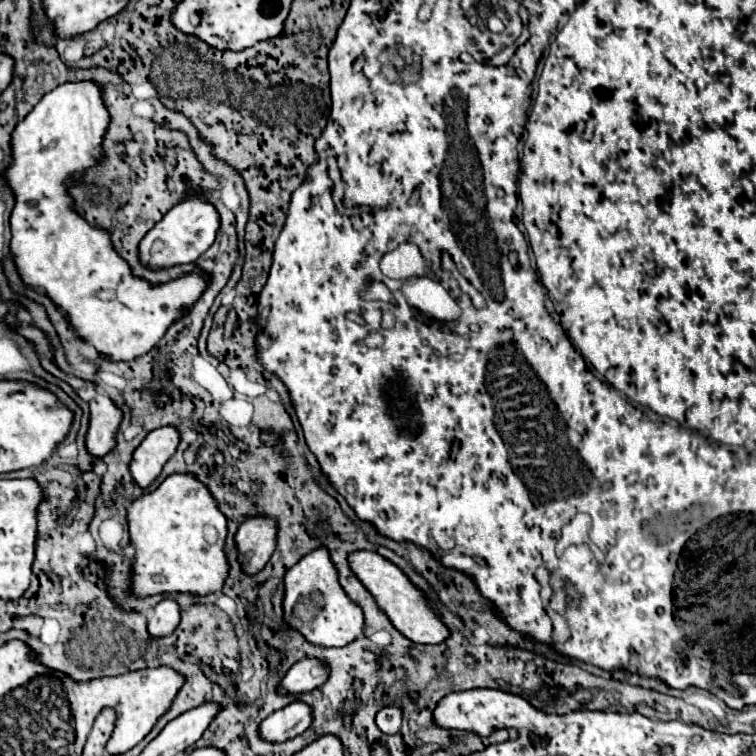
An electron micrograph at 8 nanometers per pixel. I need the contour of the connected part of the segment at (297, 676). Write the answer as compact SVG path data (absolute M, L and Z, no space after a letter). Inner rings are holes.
M304 658L286 672L280 686L286 692L298 694L298 692L310 692L318 688L320 684L324 684L324 680L328 680L328 664L324 664L324 660Z

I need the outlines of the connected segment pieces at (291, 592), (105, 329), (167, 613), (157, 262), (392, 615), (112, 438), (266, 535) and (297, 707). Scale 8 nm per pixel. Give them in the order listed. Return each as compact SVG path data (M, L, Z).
M316 548L306 554L286 572L284 584L284 618L292 628L300 630L308 642L318 646L346 646L364 632L364 612L340 588L338 572L328 556L328 548Z
M82 80L82 82L66 82L66 84L60 84L58 88L54 88L52 92L44 94L42 100L32 108L32 112L16 126L14 134L12 134L12 166L6 170L6 180L10 184L10 188L14 190L16 194L16 206L12 210L12 216L10 216L10 226L12 226L12 242L10 242L10 250L14 254L14 260L18 264L18 270L20 270L20 276L22 280L32 286L32 288L44 288L46 294L64 310L68 312L68 320L70 324L74 326L76 334L92 344L98 352L110 356L112 360L136 360L140 356L144 356L146 352L150 352L156 342L166 334L166 330L176 322L180 320L180 316L184 316L184 312L188 312L188 308L192 308L198 298L204 294L204 288L208 288L208 274L196 270L196 272L188 272L184 276L178 276L176 280L170 280L170 282L164 282L164 284L152 284L144 278L138 278L138 276L132 276L132 268L128 268L128 262L116 252L116 248L112 248L112 238L108 236L108 232L104 232L104 228L96 228L92 224L88 224L88 220L84 220L76 210L74 210L74 204L72 204L72 196L68 196L68 188L72 188L72 180L80 180L80 176L84 176L84 172L88 168L94 168L96 164L100 164L100 156L104 156L104 148L102 148L102 142L104 142L104 132L108 132L108 124L110 124L110 112L104 104L104 92L100 92L100 84L96 84L94 80Z
M162 600L158 602L152 610L146 612L148 616L148 630L152 636L160 638L160 636L166 636L166 634L172 634L174 628L178 626L180 622L180 606L176 600Z
M192 188L144 236L144 240L140 242L140 260L142 264L148 264L150 268L194 262L200 254L204 254L212 246L218 228L220 228L220 214L214 208L214 204L208 200L208 192Z
M360 550L350 554L350 568L360 578L360 582L372 592L376 604L388 614L390 622L412 642L416 644L440 644L450 636L450 628L444 624L440 614L430 606L426 594L410 582L410 578L390 560L380 556L378 552Z
M76 376L60 378L66 378L78 396L90 404L90 428L86 434L86 446L92 456L102 458L116 446L116 432L122 422L122 410L110 400L108 394L100 392L94 382Z
M250 516L240 524L236 544L244 572L256 574L266 566L276 548L276 532L278 524L272 516Z
M296 700L262 720L260 736L268 742L284 742L310 728L312 720L312 708L302 700Z

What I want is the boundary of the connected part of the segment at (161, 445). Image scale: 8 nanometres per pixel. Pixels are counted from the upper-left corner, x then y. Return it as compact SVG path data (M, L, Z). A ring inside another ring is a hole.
M162 426L152 430L136 448L130 462L132 478L138 486L150 486L162 472L164 464L174 456L180 442L180 430L176 426Z

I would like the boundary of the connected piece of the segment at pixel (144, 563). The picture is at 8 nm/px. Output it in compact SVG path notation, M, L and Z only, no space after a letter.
M172 474L156 490L134 500L128 508L128 526L136 548L132 572L132 592L136 596L162 592L194 592L204 596L224 586L228 578L228 556L224 552L226 516L212 500L208 486L196 480L196 476Z

